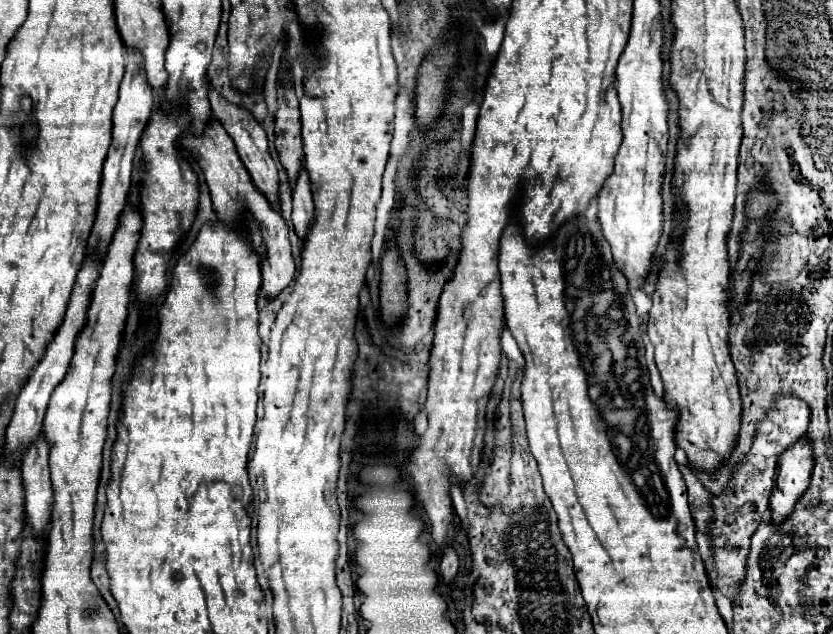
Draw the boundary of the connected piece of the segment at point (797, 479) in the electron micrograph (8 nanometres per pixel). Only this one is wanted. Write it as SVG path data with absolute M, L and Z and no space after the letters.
M805 438L789 446L787 452L779 456L775 472L775 488L769 500L769 518L775 528L791 516L791 508L799 502L799 496L807 490L813 470L811 448Z

